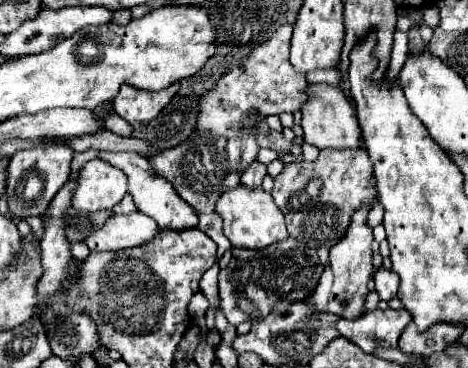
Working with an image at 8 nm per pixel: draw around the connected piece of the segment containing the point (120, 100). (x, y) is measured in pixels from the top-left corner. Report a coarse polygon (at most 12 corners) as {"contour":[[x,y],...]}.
{"contour":[[180,84],[162,92],[122,86],[114,110],[128,122],[156,118]]}

